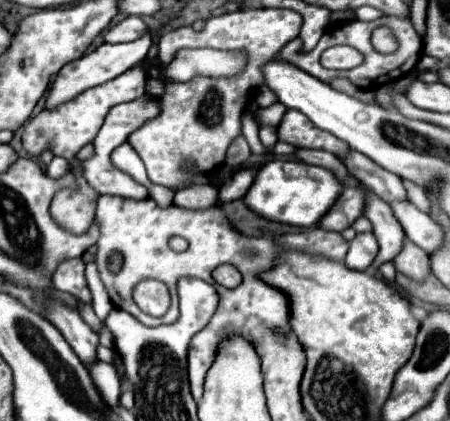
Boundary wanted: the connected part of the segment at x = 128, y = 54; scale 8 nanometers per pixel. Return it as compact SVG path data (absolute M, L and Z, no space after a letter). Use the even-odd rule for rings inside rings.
M148 29L140 39L130 41L130 43L116 43L116 45L104 43L104 45L96 47L92 53L88 53L88 55L84 55L84 57L72 61L72 63L68 63L68 65L64 65L64 67L60 69L56 81L52 83L52 89L50 89L48 99L46 99L46 107L56 107L56 105L60 105L60 103L64 103L64 101L76 97L78 93L90 89L90 87L94 87L94 85L100 85L100 83L106 83L106 81L114 79L116 75L124 73L124 71L130 69L132 65L144 61L150 47L152 47L152 29Z

